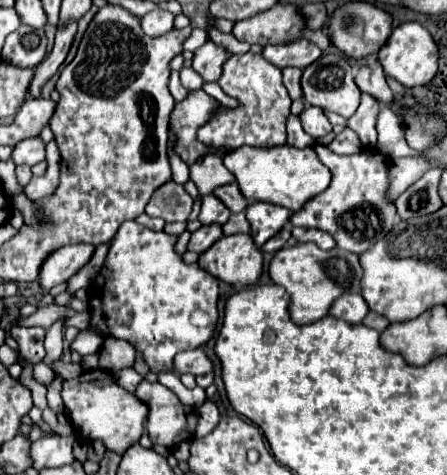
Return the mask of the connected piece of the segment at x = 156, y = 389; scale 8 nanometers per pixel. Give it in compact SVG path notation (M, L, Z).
M142 381L134 395L150 407L146 429L154 445L172 449L178 443L194 437L198 413L192 407L180 403L176 393L172 393L168 387L158 381Z

